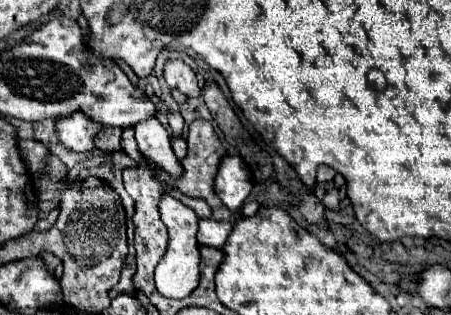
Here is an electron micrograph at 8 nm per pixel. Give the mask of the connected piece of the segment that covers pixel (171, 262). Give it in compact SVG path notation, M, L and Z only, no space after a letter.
M168 195L160 201L160 215L164 225L168 227L168 249L156 267L156 289L164 297L184 299L198 287L200 281L200 243L196 239L198 215L190 207Z

